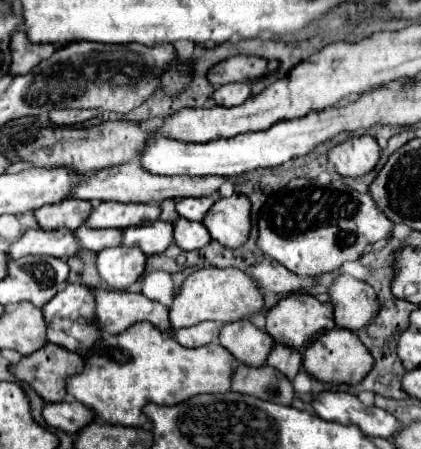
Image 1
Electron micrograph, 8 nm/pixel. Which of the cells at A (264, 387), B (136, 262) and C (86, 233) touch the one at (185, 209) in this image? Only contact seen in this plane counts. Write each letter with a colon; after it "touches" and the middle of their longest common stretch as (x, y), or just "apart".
A: apart
B: apart
C: apart

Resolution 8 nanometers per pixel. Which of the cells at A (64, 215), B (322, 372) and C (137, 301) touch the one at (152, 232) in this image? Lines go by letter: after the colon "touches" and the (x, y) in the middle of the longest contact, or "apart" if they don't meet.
A: apart
B: apart
C: apart

